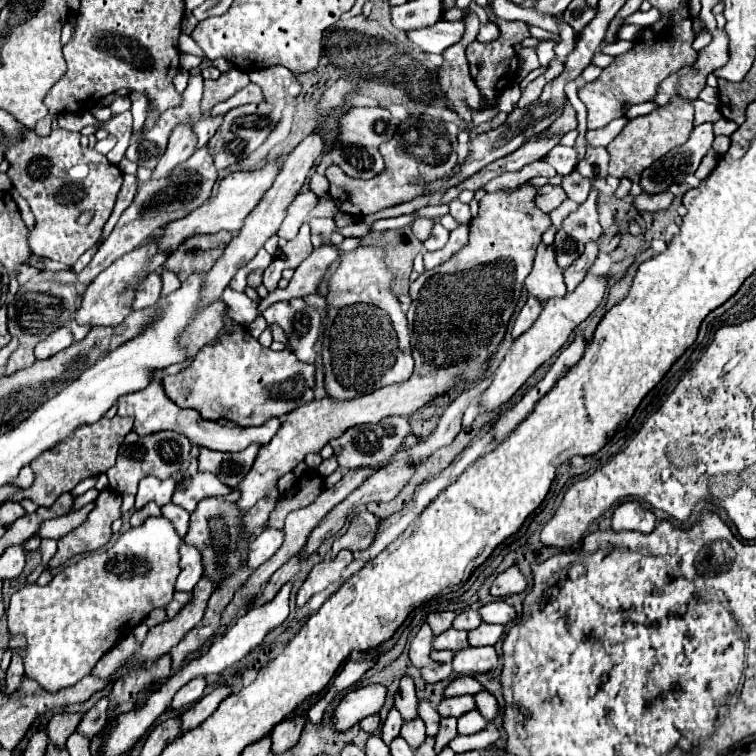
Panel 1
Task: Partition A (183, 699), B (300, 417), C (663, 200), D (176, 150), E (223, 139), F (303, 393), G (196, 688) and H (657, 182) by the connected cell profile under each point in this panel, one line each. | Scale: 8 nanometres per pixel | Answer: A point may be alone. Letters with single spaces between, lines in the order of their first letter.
A G
B
C
D
E
F
H

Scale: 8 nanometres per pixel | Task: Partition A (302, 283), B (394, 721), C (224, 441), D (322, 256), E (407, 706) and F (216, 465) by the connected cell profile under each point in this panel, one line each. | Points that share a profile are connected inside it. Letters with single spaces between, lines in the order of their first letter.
A D
B
C
E
F

